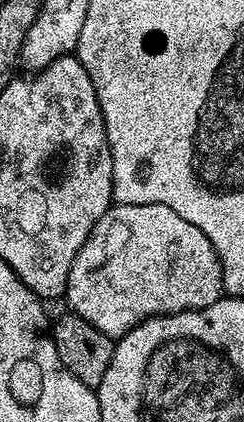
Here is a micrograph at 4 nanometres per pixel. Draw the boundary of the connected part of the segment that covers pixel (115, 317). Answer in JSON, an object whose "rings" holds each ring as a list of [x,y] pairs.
{"rings":[[[163,203],[114,204],[97,220],[92,235],[83,243],[79,255],[75,255],[64,300],[91,327],[99,327],[103,335],[116,339],[152,317],[211,307],[224,293],[223,271],[215,247],[211,247],[211,239],[195,223],[187,223],[187,219],[171,211],[171,207],[163,207]]]}

